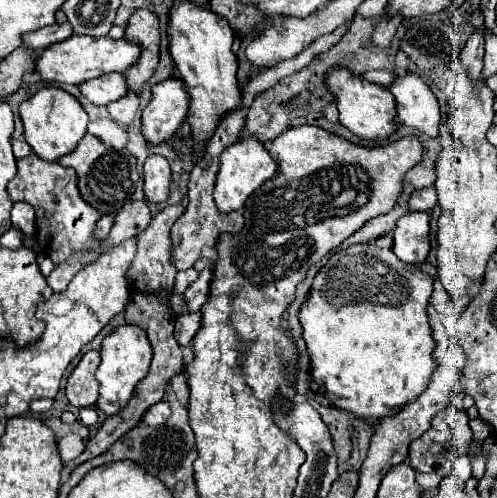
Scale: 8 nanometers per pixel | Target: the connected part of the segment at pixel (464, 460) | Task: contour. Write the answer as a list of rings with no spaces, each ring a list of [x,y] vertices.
[[[464,453],[464,455],[460,455],[460,457],[456,457],[456,461],[454,461],[454,475],[458,475],[458,479],[462,479],[462,481],[468,481],[472,475],[472,467],[470,467],[470,455],[468,453]]]

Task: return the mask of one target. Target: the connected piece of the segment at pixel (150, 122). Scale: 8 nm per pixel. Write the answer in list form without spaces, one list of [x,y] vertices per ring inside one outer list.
[[[166,79],[152,87],[152,99],[142,111],[142,135],[148,145],[166,143],[188,113],[188,93],[180,79]]]

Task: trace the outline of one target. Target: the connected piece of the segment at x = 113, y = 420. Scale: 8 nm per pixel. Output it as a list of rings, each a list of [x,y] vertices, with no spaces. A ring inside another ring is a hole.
[[[146,293],[130,295],[130,301],[128,301],[126,309],[124,309],[124,317],[126,317],[126,323],[128,325],[142,327],[146,331],[146,335],[148,335],[148,341],[150,341],[150,345],[154,349],[154,359],[152,359],[150,373],[146,375],[146,379],[142,379],[142,383],[138,383],[138,387],[134,391],[138,395],[134,395],[130,399],[130,403],[122,409],[122,413],[112,415],[112,417],[106,417],[106,421],[98,427],[96,435],[90,437],[84,453],[78,459],[66,463],[66,469],[68,471],[72,471],[76,465],[80,465],[80,463],[84,463],[84,461],[88,461],[92,457],[102,455],[114,441],[118,441],[124,433],[128,433],[130,429],[134,429],[142,421],[142,415],[152,405],[156,405],[156,403],[160,403],[164,399],[164,391],[166,391],[170,379],[176,377],[182,371],[182,367],[184,367],[184,363],[182,363],[182,349],[180,349],[178,341],[174,339],[174,319],[176,319],[176,315],[174,315],[174,311],[170,307],[170,295],[166,295],[166,293],[158,293],[158,295],[146,295]]]

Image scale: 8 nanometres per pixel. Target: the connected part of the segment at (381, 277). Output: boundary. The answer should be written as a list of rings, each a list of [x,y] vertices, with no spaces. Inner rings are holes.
[[[406,213],[396,223],[392,249],[378,249],[372,243],[364,243],[336,251],[316,273],[310,295],[300,309],[298,317],[304,329],[304,341],[312,363],[310,373],[316,385],[328,393],[328,399],[334,407],[354,413],[360,419],[384,419],[396,415],[398,409],[394,407],[404,407],[416,401],[418,395],[428,387],[430,375],[436,369],[436,361],[432,357],[434,339],[426,315],[432,295],[432,277],[422,273],[418,267],[418,263],[426,261],[430,251],[428,231],[428,213]]]

